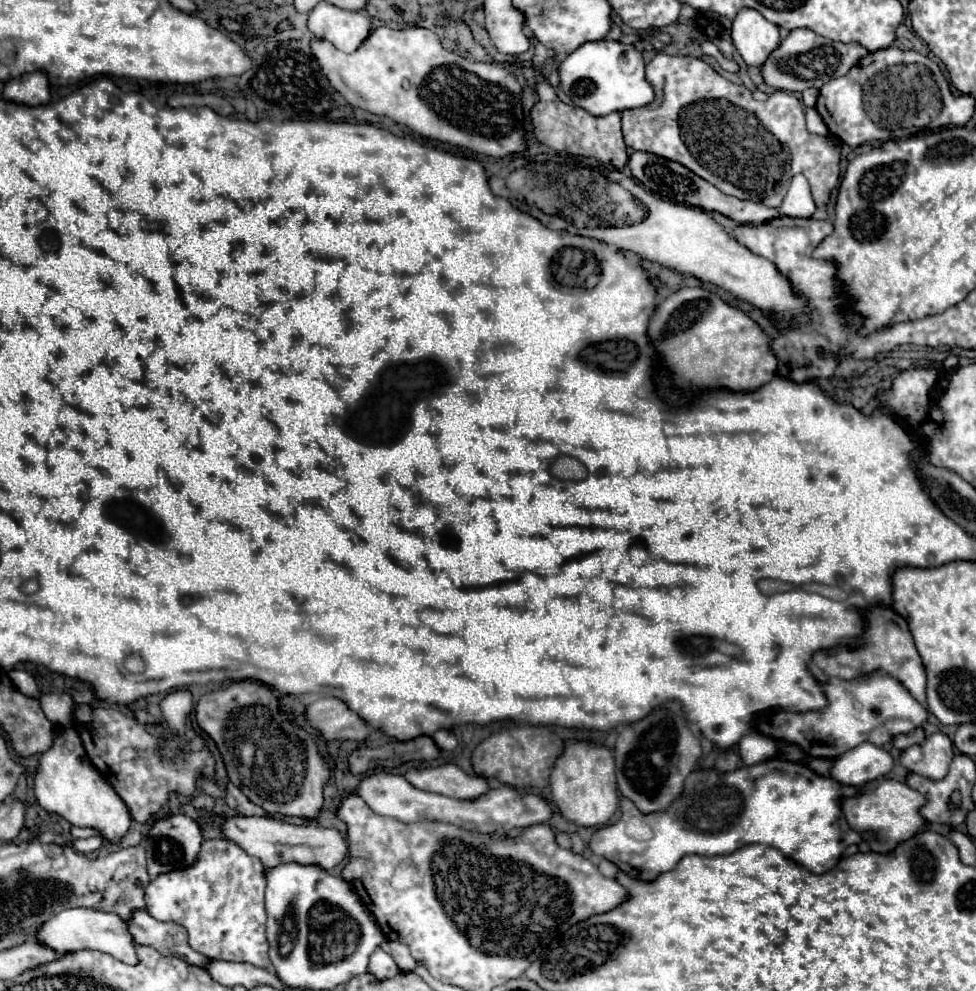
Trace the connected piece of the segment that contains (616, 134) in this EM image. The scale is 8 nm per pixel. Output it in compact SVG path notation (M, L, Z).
M548 81L538 83L536 91L538 91L540 101L534 105L530 117L534 123L534 135L540 143L544 143L556 151L566 151L572 155L596 157L602 163L614 165L616 169L622 169L628 163L628 153L626 153L624 139L622 139L622 129L620 129L620 113L594 117L580 107L566 105L558 99L556 91L552 89L552 85Z

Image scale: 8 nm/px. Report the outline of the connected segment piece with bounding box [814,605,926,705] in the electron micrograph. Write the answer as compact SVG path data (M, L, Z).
M882 605L868 609L866 617L868 617L868 627L862 635L864 645L858 651L850 651L846 647L836 647L834 651L820 651L818 655L814 655L814 665L826 677L834 677L840 681L858 679L874 671L886 671L890 677L900 681L914 699L918 699L924 705L926 703L926 669L922 665L922 659L918 655L918 649L914 645L906 619L900 617L894 609L882 607Z

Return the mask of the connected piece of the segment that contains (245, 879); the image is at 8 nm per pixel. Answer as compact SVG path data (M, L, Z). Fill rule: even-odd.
M234 841L202 843L194 867L158 875L146 887L146 911L158 921L174 921L188 931L190 947L216 961L244 961L270 967L264 911L264 865Z

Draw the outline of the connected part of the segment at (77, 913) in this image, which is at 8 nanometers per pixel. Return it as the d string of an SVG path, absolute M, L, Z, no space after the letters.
M64 909L58 915L52 915L52 919L44 923L44 927L36 933L36 939L40 943L46 943L46 947L54 947L54 951L62 951L62 953L96 949L120 959L122 963L128 965L138 963L134 937L128 931L128 923L122 921L116 913L104 913L98 909Z

